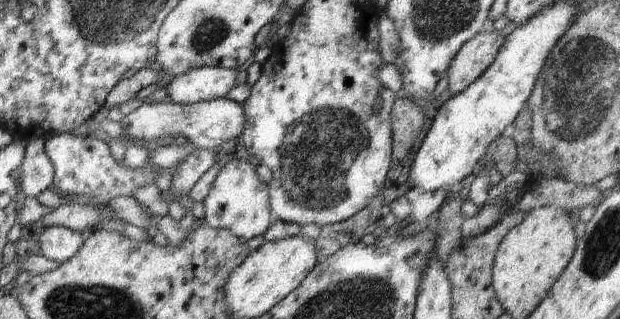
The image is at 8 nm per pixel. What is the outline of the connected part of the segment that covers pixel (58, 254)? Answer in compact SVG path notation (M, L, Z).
M50 226L42 232L38 252L54 262L72 259L84 244L81 234L65 227Z

